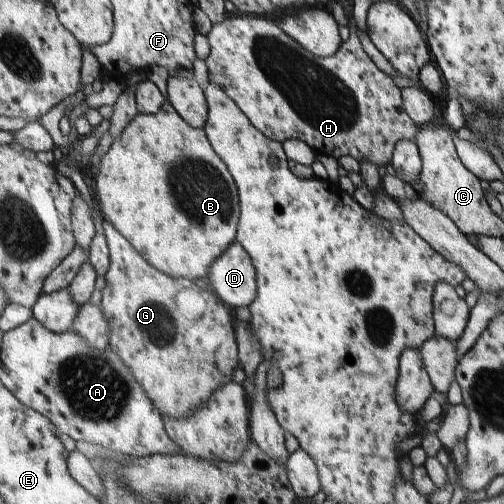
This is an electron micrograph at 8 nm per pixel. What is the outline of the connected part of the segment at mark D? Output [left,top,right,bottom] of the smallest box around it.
[208,240,257,311]

